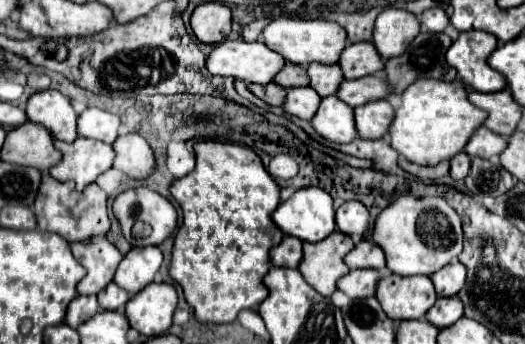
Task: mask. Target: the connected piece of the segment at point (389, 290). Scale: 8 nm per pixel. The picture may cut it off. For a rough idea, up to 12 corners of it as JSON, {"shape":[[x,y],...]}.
{"shape":[[384,273],[376,299],[390,319],[424,317],[430,277]]}

